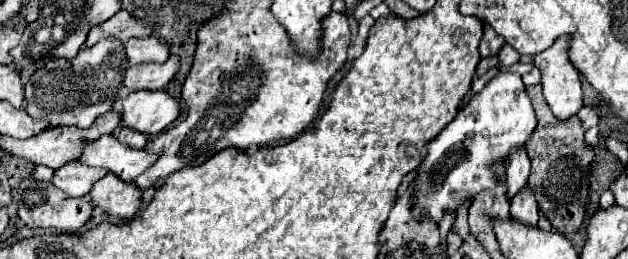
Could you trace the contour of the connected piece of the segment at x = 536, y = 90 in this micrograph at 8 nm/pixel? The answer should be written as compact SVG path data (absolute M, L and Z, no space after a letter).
M540 83L526 87L526 93L530 95L538 117L538 127L526 145L526 153L532 161L528 189L532 189L540 213L548 217L552 227L558 233L570 235L580 229L586 217L586 203L590 199L590 177L592 177L590 165L594 161L594 147L584 141L584 127L576 115L572 115L568 121L560 121L554 117L554 113L548 109L548 103L542 97Z

